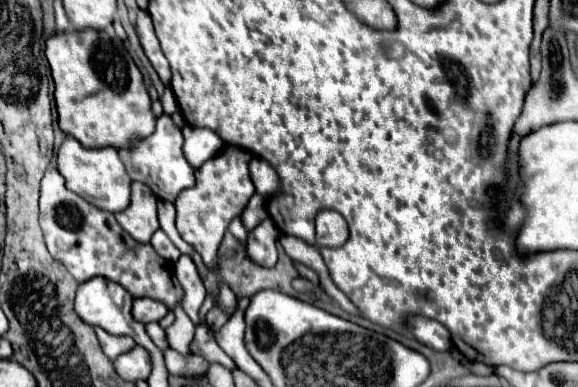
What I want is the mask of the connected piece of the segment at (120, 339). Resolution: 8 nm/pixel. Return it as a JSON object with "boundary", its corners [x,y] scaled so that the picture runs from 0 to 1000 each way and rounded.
{"boundary":[[[164,848],[164,858],[168,858],[168,873],[171,873],[171,884],[175,884],[178,910],[182,910],[192,930],[199,930],[199,925],[202,925],[206,915],[213,915],[213,910],[223,910],[223,904],[234,894],[230,873],[223,873],[223,868],[196,868],[196,863],[182,858],[178,848]]]}

